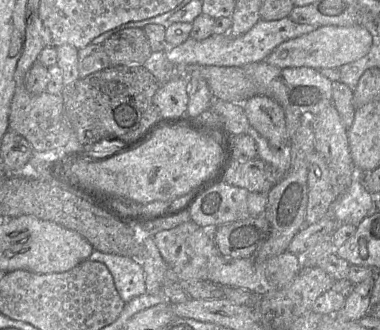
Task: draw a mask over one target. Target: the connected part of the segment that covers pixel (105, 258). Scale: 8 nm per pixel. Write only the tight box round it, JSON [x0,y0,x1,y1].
[89,250,146,302]

